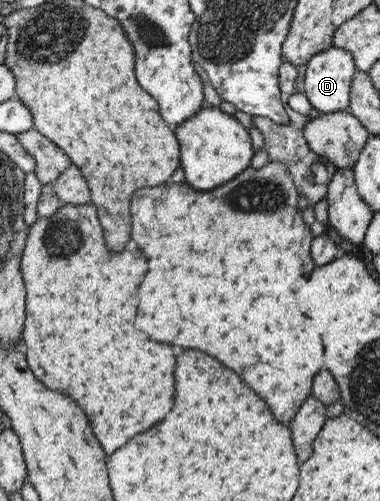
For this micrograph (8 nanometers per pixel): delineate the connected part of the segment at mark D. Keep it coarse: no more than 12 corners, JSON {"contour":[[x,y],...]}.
{"contour":[[328,47],[308,59],[300,92],[320,114],[348,109],[350,52]]}

